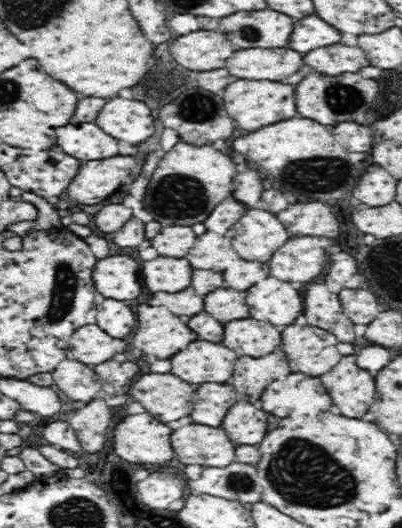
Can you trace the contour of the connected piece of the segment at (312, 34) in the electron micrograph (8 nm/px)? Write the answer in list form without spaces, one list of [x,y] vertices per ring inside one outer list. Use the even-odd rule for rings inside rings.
[[[306,16],[294,24],[294,30],[290,36],[290,48],[306,54],[320,46],[338,44],[340,38],[342,38],[340,32],[336,32],[336,28],[332,28],[318,16]]]

